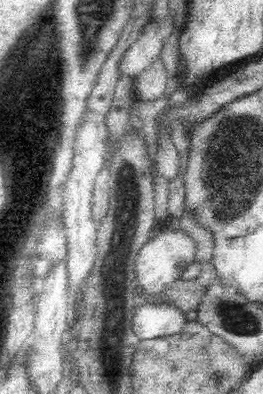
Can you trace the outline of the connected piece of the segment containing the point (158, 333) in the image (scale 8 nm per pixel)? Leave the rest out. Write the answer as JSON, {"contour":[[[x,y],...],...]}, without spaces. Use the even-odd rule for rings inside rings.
{"contour":[[[163,302],[136,307],[133,330],[140,340],[179,334],[188,325],[188,318],[174,303]]]}

